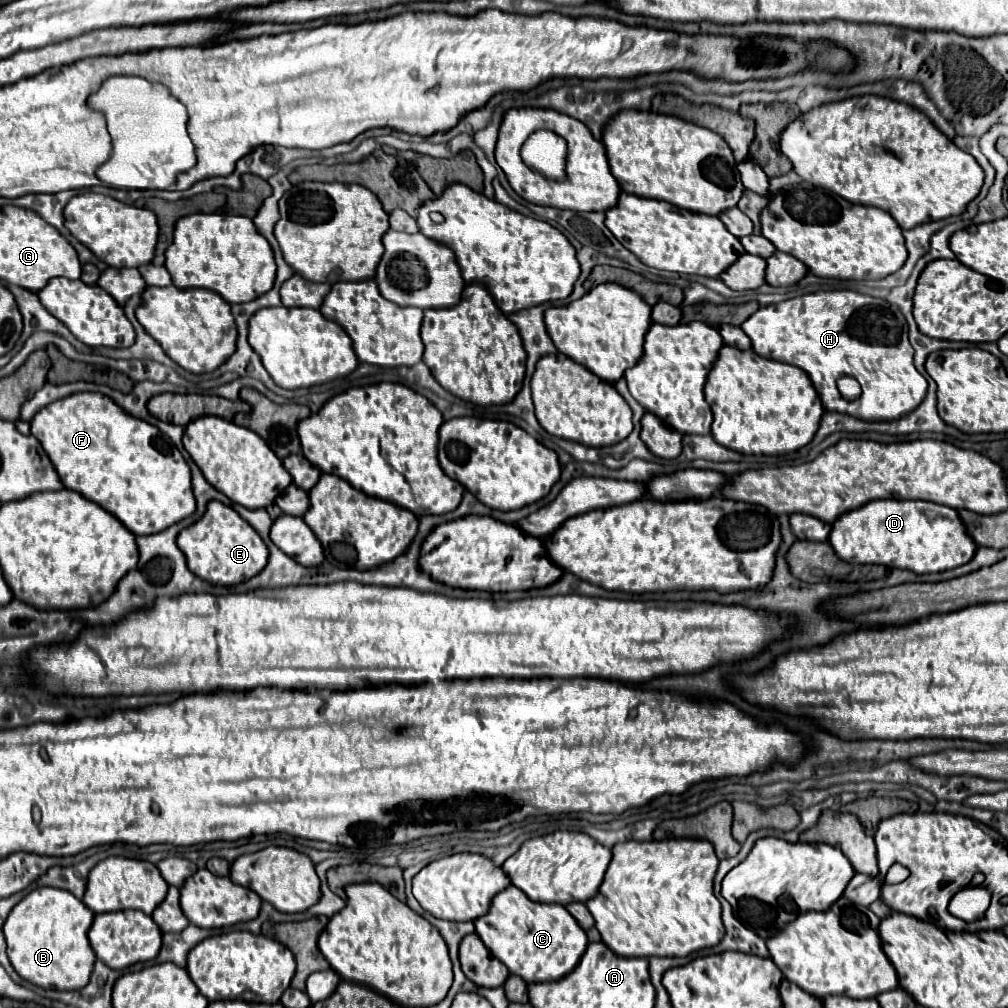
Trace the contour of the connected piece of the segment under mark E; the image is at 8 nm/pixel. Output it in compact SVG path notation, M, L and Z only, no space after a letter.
M209 501L205 515L177 535L177 545L187 557L191 573L213 585L235 585L251 579L267 565L269 555L257 531L221 501Z

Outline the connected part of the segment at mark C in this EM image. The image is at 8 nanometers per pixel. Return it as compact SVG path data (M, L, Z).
M509 885L495 895L487 915L475 921L475 931L509 973L519 975L527 983L557 981L565 977L577 965L587 947L585 931L563 905L535 903L515 885Z

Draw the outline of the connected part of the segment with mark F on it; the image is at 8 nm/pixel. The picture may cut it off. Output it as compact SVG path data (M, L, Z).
M73 393L37 411L31 435L47 451L61 483L115 515L133 535L153 535L195 511L191 471L179 449L155 425L131 417L101 393Z

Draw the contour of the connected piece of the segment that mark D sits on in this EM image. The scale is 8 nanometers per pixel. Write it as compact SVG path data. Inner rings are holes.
M879 499L843 513L833 525L829 543L839 559L847 563L875 563L909 569L913 573L935 573L965 565L977 545L965 533L955 509L929 501Z

